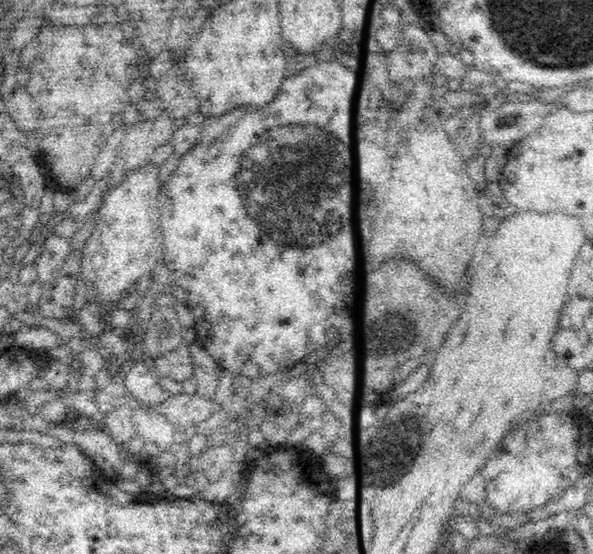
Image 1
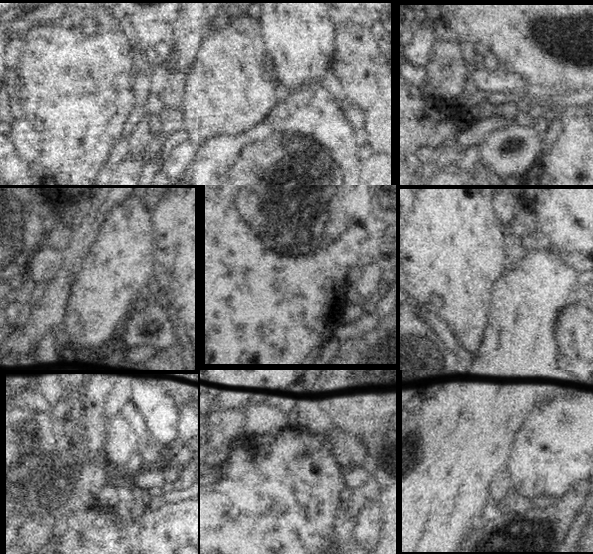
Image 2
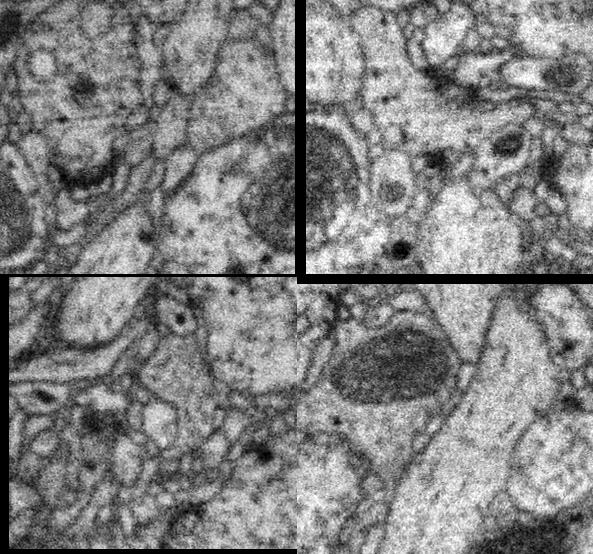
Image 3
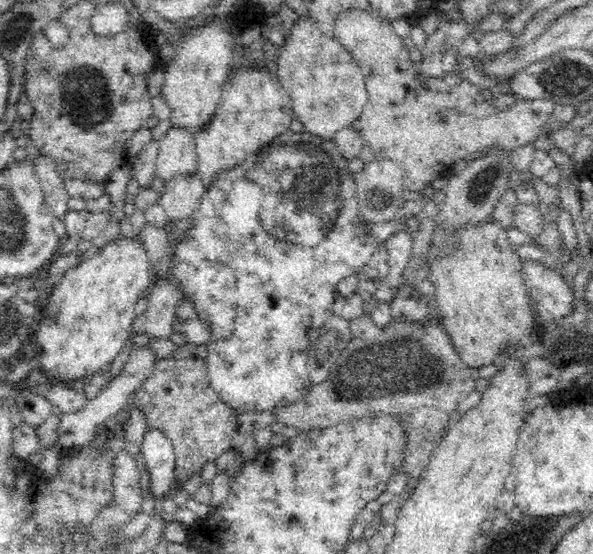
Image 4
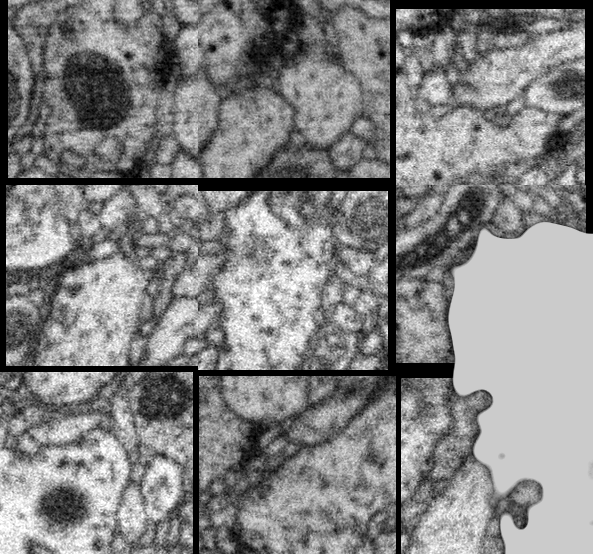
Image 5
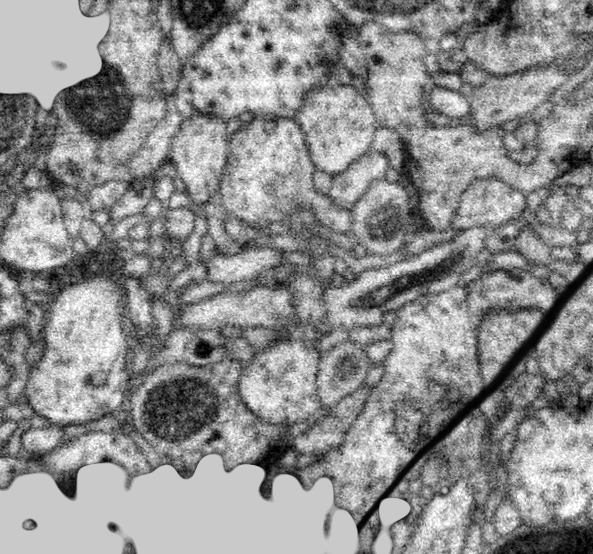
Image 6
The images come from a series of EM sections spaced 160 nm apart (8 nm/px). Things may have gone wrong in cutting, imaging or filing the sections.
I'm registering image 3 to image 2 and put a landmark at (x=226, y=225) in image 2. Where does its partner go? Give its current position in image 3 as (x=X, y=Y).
(x=218, y=221)

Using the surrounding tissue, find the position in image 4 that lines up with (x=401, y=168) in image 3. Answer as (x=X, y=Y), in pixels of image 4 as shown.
(x=392, y=171)

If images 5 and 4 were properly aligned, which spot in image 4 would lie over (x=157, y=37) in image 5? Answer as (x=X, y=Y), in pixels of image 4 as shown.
(x=150, y=45)

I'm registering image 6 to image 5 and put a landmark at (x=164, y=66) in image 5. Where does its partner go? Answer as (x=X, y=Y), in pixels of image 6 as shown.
(x=159, y=76)

